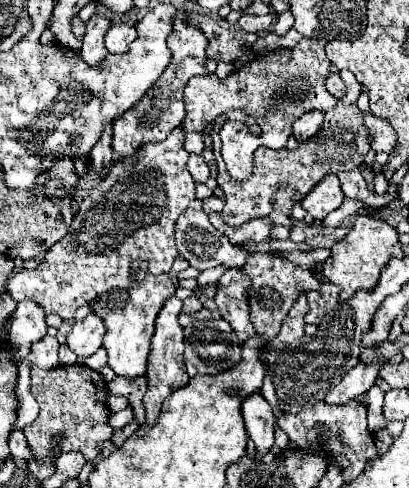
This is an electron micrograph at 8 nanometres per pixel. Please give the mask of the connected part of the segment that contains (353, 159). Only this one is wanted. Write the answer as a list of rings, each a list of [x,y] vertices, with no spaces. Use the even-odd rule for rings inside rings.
[[[342,69],[340,77],[346,83],[346,95],[342,99],[338,99],[334,109],[324,113],[324,123],[322,123],[320,131],[314,137],[310,137],[310,141],[304,141],[296,151],[288,151],[288,149],[272,151],[266,147],[258,147],[258,151],[254,153],[254,173],[244,183],[236,183],[224,169],[219,136],[222,121],[242,121],[254,135],[260,135],[260,127],[256,125],[254,117],[250,117],[244,111],[230,111],[226,115],[220,115],[214,121],[211,137],[214,157],[218,161],[218,177],[216,179],[218,179],[218,187],[226,195],[222,219],[228,225],[242,225],[242,223],[258,219],[258,217],[268,217],[272,211],[290,215],[292,205],[302,201],[326,175],[340,173],[340,171],[354,171],[364,163],[364,157],[370,149],[370,139],[368,139],[368,131],[362,125],[360,109],[356,107],[356,99],[362,91],[362,85],[356,81],[356,77],[348,69],[346,71]]]

